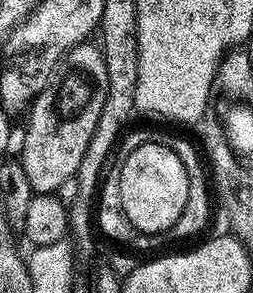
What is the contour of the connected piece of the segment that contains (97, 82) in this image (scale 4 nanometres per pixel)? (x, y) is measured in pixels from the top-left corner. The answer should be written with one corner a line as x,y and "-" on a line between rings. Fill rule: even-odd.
95,43
75,45
68,51
63,60
51,74
51,82
44,87
38,97
31,102
27,117
27,130
23,133
23,157
21,164
25,175
29,177
32,194
55,193
62,184
75,176
77,167
81,167
81,158
85,155
85,147
97,127
97,119
101,117
101,107
105,105
107,94
107,76
105,75
105,59
103,50

